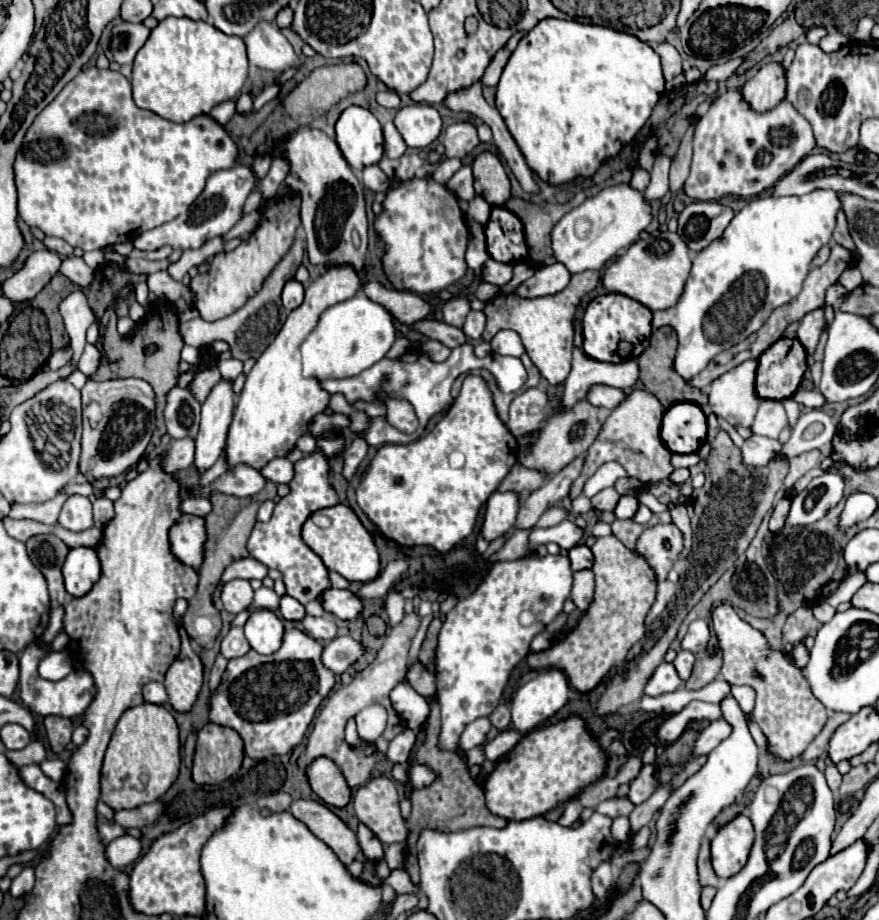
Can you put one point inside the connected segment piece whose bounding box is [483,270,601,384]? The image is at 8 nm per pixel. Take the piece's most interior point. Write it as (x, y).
(545, 324)

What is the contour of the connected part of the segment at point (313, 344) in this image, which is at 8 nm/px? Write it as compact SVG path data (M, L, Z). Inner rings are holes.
M359 292L357 296L339 302L321 314L315 330L301 344L303 374L313 376L321 382L327 378L357 376L359 372L381 360L393 342L395 328L391 314L381 304L369 300L363 292Z

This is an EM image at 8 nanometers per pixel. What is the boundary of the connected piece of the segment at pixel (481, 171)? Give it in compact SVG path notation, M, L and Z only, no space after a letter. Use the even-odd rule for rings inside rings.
M481 152L473 162L475 192L493 206L503 206L509 200L509 178L501 160L491 152Z

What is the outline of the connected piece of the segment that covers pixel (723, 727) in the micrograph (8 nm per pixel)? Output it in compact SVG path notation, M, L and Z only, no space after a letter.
M723 718L711 722L711 724L701 732L701 736L697 738L693 754L695 754L695 756L709 754L709 752L711 752L713 748L717 748L725 738L729 738L731 730L733 730L733 726L731 726L727 720L723 720Z

